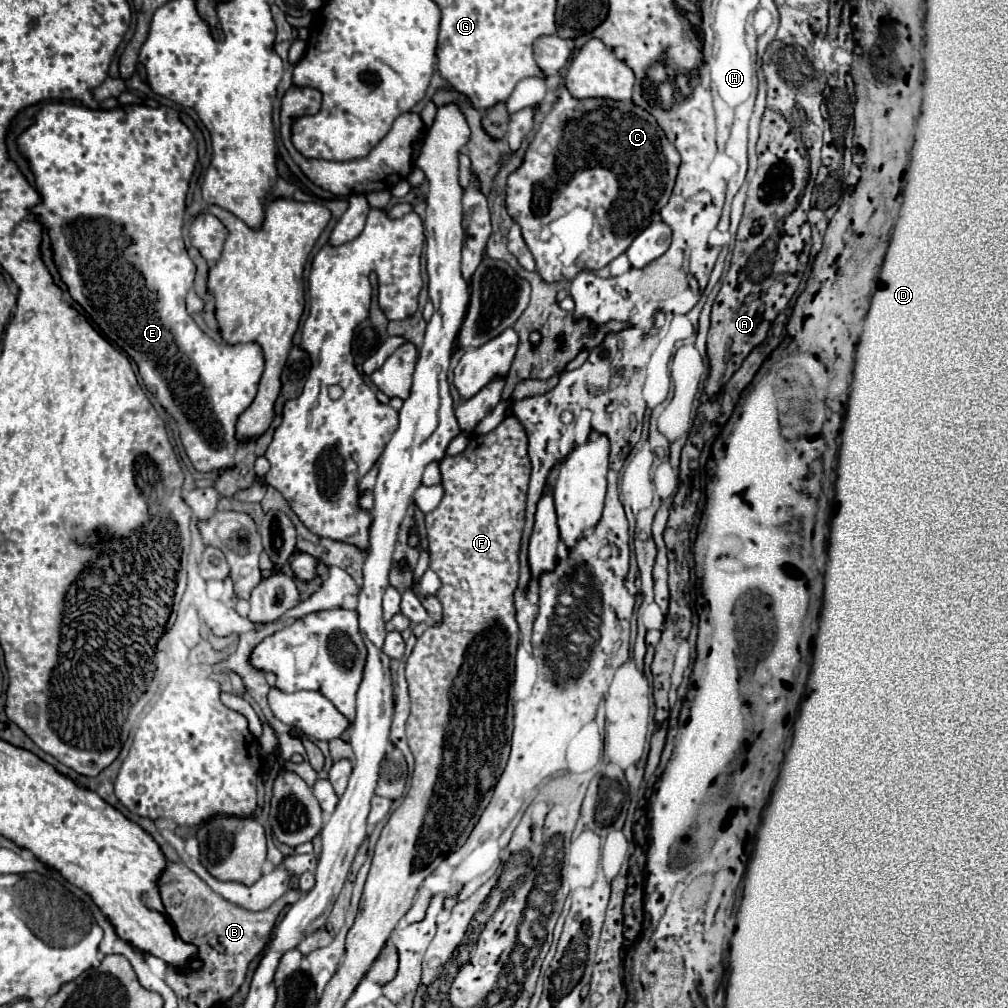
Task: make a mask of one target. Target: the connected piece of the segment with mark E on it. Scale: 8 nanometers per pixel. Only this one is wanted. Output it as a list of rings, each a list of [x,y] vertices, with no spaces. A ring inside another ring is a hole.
[[[46,103],[42,105],[40,113],[36,115],[36,123],[24,131],[18,139],[18,147],[22,155],[28,159],[34,177],[36,177],[36,189],[42,195],[42,203],[34,209],[34,215],[38,221],[42,221],[52,237],[52,249],[54,249],[54,259],[56,267],[62,275],[62,281],[68,285],[70,295],[76,303],[82,305],[84,315],[88,321],[116,347],[126,351],[138,365],[138,373],[142,381],[146,383],[148,391],[158,399],[158,403],[174,417],[180,429],[180,439],[186,449],[186,455],[190,457],[192,465],[196,471],[206,473],[206,471],[218,471],[222,467],[230,467],[234,463],[234,453],[240,447],[240,441],[234,437],[234,425],[236,417],[254,401],[256,391],[258,391],[258,381],[264,371],[264,361],[262,361],[262,349],[256,343],[240,343],[240,345],[226,345],[226,343],[214,343],[208,335],[204,335],[198,325],[192,321],[192,317],[186,313],[186,303],[184,297],[192,287],[196,267],[192,259],[188,257],[184,243],[182,243],[182,219],[184,219],[184,209],[186,209],[186,193],[188,193],[188,183],[194,173],[194,167],[198,162],[197,144],[190,129],[180,121],[176,109],[168,107],[144,107],[144,105],[120,105],[112,111],[102,111],[102,109],[88,109],[82,105],[74,103]]]

